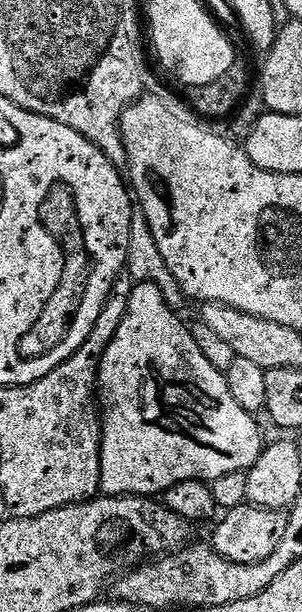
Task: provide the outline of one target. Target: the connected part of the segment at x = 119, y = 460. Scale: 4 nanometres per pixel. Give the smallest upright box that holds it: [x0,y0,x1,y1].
[98,283,264,496]

